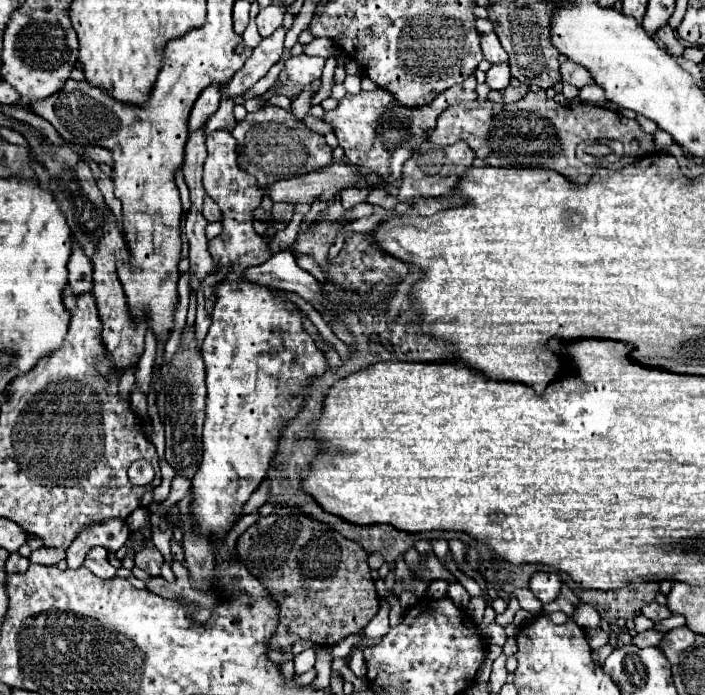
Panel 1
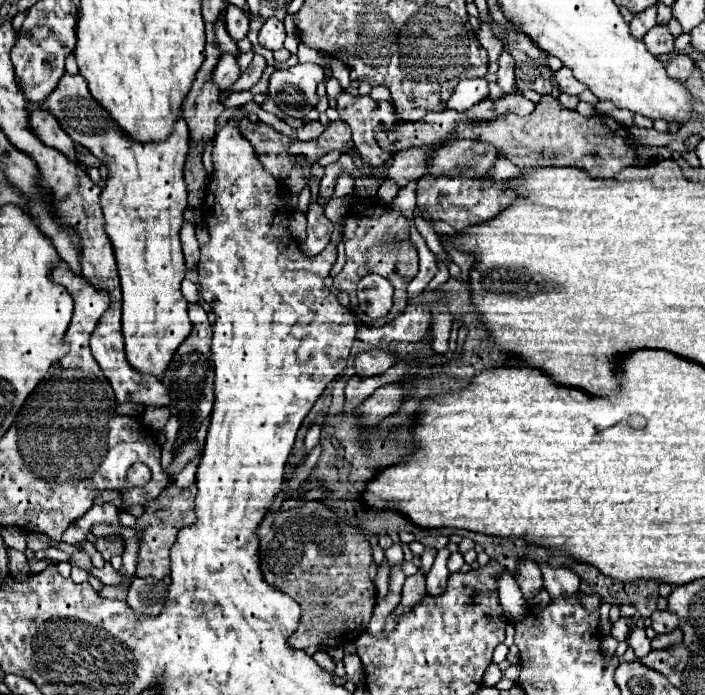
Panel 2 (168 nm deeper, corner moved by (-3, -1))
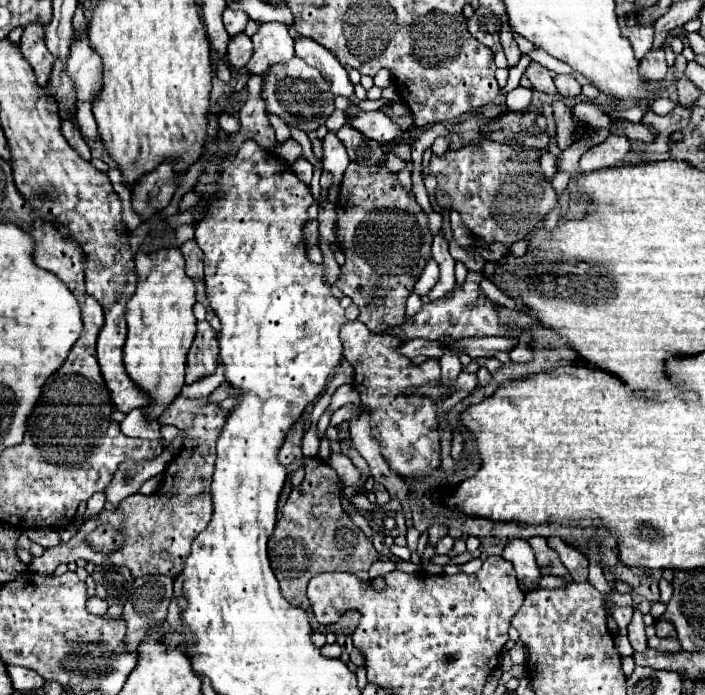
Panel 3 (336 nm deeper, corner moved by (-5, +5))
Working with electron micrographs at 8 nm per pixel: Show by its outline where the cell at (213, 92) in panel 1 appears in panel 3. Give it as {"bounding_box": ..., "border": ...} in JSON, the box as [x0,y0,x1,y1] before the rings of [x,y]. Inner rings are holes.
{"bounding_box":[226,34,254,68],"border":[[[236,34],[228,42],[228,54],[226,54],[228,64],[232,64],[234,68],[244,68],[248,60],[252,58],[252,52],[254,52],[254,46],[252,46],[250,36]]]}

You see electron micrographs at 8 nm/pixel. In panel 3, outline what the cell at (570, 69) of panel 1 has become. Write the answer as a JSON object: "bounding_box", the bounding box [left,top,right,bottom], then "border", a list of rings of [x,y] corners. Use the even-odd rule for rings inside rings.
{"bounding_box":[554,74,582,98],"border":[[[558,74],[558,76],[554,76],[554,84],[558,88],[558,94],[564,96],[564,98],[574,98],[574,96],[578,96],[582,92],[580,84],[572,76]]]}

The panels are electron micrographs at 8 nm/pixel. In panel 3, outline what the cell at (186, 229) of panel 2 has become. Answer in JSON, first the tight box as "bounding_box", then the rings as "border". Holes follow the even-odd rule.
{"bounding_box":[180,240,204,282],"border":[[[188,240],[180,248],[184,260],[186,260],[186,274],[190,274],[192,280],[204,282],[204,266],[202,266],[202,250],[198,248],[196,240]]]}

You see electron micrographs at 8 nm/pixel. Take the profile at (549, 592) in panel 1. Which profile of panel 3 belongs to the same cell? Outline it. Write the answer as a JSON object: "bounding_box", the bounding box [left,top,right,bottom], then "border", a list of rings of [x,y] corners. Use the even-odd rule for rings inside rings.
{"bounding_box":[502,540,540,592],"border":[[[512,540],[506,544],[502,558],[506,558],[508,562],[512,562],[518,582],[522,586],[524,592],[530,592],[534,588],[538,588],[540,582],[540,570],[536,566],[534,560],[534,550],[530,548],[530,544],[526,540]]]}

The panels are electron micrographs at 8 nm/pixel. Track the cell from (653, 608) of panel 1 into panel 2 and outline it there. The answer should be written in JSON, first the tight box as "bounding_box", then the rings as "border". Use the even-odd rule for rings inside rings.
{"bounding_box":[650,610,678,634],"border":[[[656,610],[656,612],[652,612],[650,620],[652,620],[652,628],[656,630],[656,634],[670,632],[672,628],[678,626],[678,618],[672,612],[668,612],[668,610]]]}

